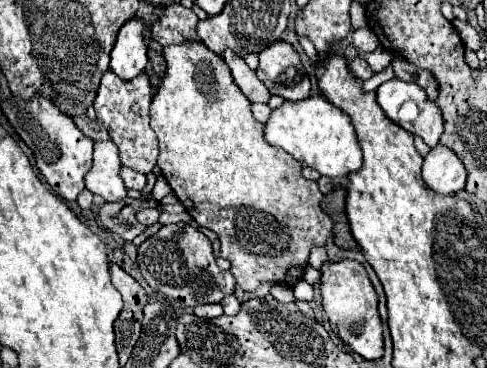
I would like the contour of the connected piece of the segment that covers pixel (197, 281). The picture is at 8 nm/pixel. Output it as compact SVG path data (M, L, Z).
M184 222L166 224L154 236L144 240L138 246L138 268L152 290L174 298L186 308L220 302L236 288L234 276L218 268L208 236Z

